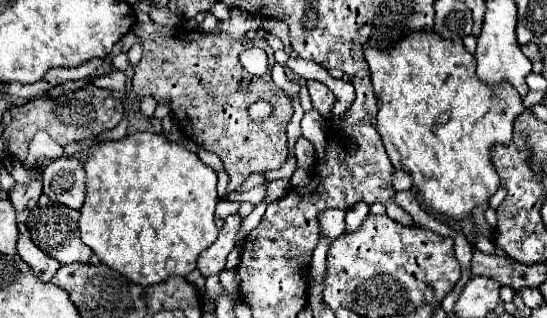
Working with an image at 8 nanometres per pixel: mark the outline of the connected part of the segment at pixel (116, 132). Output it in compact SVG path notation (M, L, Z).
M124 118L121 120L121 122L115 128L113 128L111 130L107 130L107 131L99 134L99 136L97 136L97 139L99 141L119 140L126 135L127 128L128 128L128 121Z

